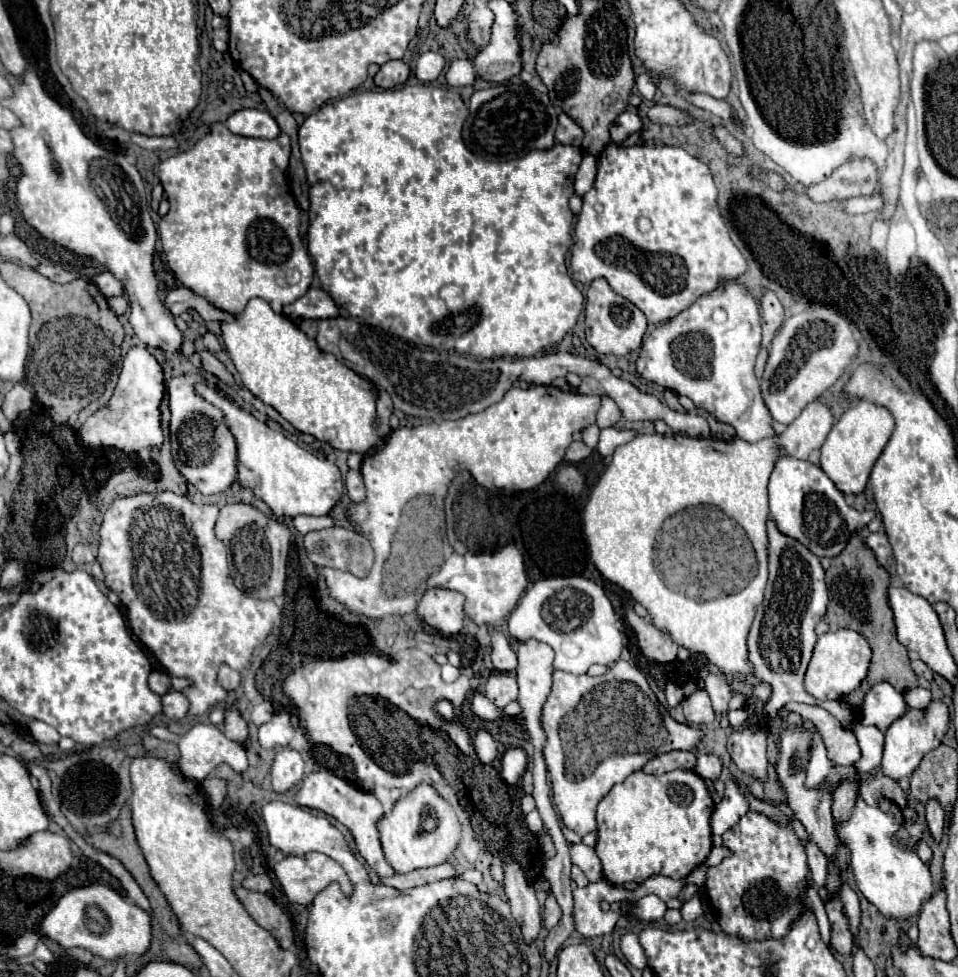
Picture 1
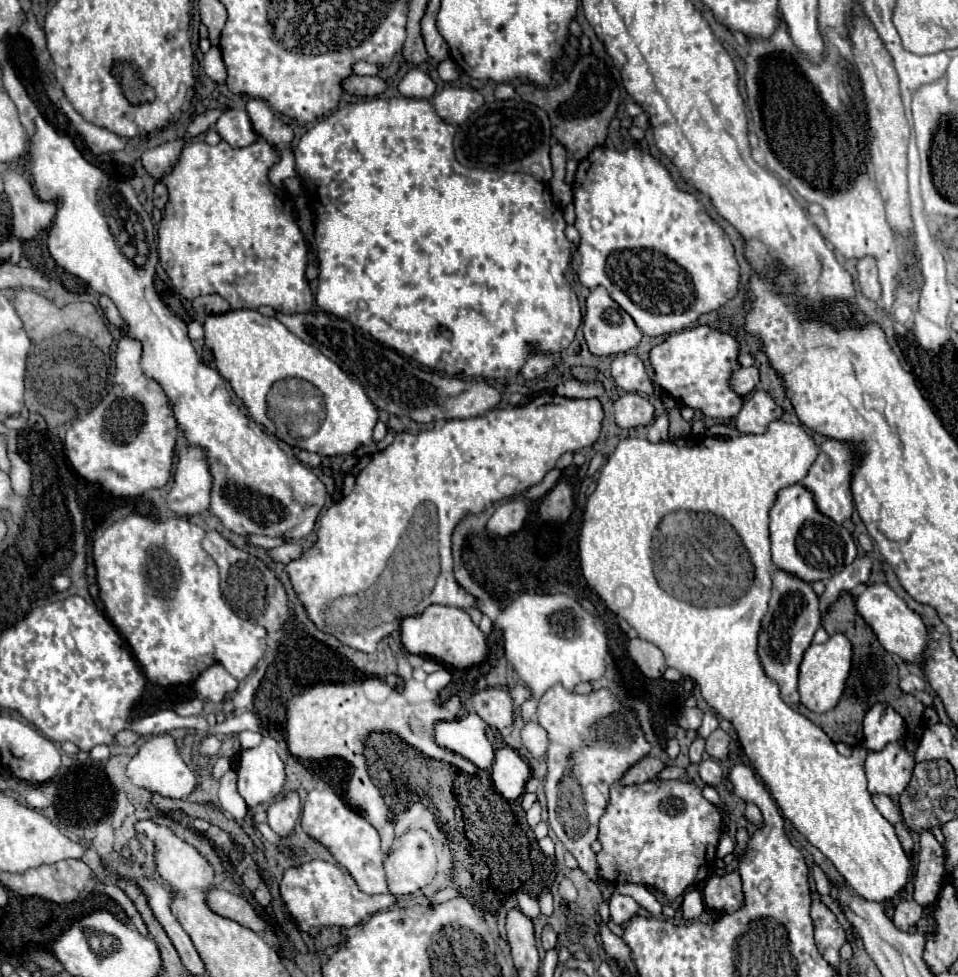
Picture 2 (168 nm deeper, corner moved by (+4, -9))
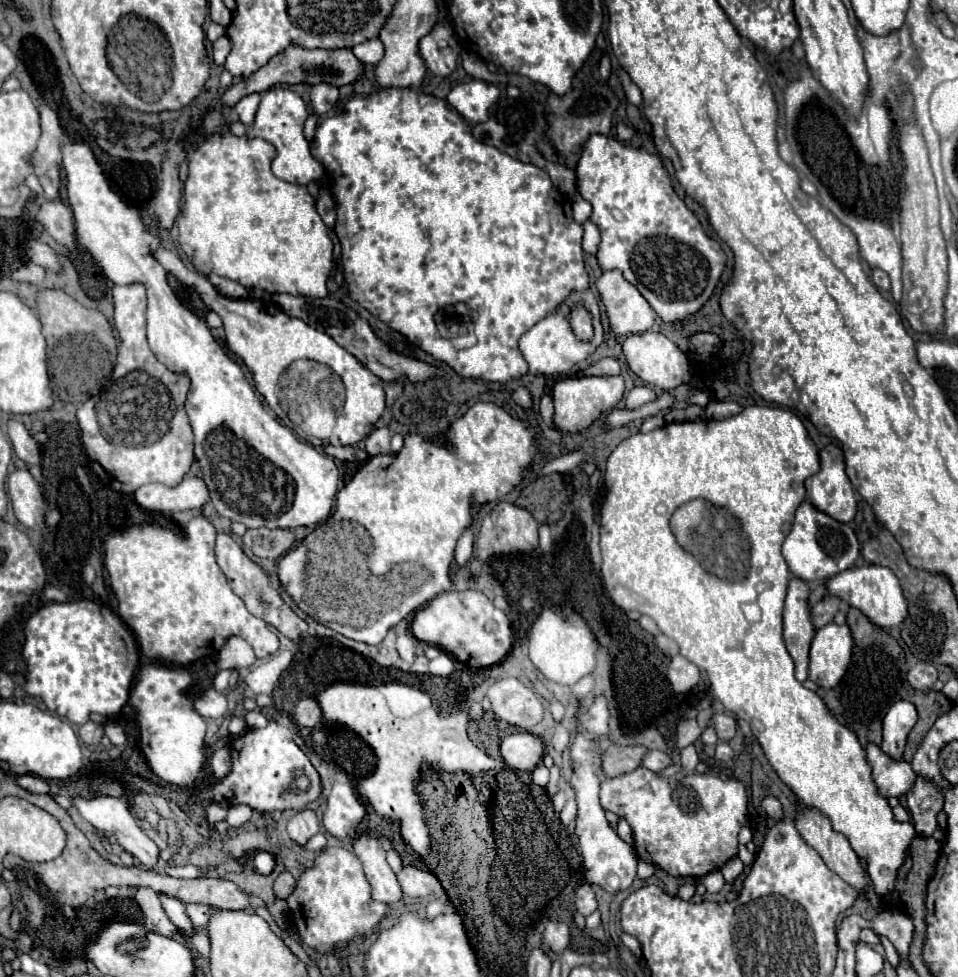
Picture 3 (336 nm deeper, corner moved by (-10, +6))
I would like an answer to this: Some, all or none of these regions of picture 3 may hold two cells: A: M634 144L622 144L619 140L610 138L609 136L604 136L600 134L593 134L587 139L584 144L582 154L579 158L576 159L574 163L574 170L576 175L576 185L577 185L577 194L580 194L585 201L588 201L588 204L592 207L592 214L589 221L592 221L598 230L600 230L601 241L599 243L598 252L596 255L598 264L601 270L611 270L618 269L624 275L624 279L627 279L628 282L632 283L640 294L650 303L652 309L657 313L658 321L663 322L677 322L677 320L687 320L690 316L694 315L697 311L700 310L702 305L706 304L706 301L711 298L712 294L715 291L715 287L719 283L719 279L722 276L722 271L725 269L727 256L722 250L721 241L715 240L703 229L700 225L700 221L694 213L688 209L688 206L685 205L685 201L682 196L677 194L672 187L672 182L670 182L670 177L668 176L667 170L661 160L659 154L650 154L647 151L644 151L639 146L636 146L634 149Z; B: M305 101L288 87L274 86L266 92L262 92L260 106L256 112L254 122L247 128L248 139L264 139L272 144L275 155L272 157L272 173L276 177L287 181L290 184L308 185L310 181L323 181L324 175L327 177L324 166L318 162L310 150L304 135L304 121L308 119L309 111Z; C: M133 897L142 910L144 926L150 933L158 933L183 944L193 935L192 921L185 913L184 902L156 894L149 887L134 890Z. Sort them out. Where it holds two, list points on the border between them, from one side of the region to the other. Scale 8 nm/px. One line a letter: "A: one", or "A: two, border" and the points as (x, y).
A: one
B: one
C: two, border (159, 894), (158, 898), (163, 911), (186, 938)

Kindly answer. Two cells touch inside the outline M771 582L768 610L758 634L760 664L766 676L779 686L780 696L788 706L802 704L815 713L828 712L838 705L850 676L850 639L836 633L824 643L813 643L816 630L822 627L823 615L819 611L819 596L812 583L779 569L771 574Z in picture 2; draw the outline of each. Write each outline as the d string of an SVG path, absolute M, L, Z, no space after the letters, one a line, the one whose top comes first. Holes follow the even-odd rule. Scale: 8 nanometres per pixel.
M777 569L771 574L771 596L768 610L761 622L757 653L760 664L780 689L780 696L788 706L799 706L799 668L804 652L812 645L816 630L822 627L823 615L819 611L819 596L811 582Z
M840 633L830 635L830 639L821 644L812 643L804 652L802 664L799 668L798 692L800 695L800 703L808 710L815 713L824 713L835 708L838 705L840 697L842 697L843 689L846 689L847 677L851 672L852 647L850 639Z

